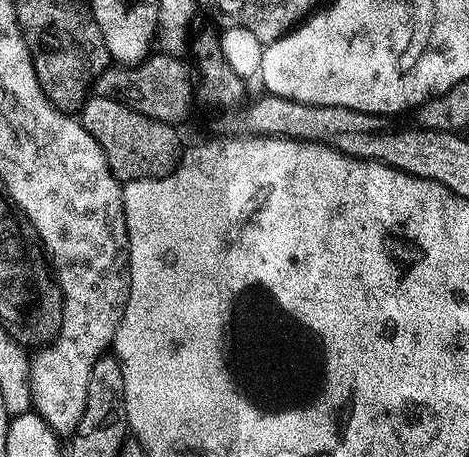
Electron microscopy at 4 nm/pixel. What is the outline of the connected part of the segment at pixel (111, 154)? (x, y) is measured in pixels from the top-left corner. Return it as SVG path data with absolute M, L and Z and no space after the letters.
M90 95L81 109L81 123L101 146L111 167L111 173L120 180L150 180L174 172L180 159L179 136L172 125L157 118L135 112L116 100Z

